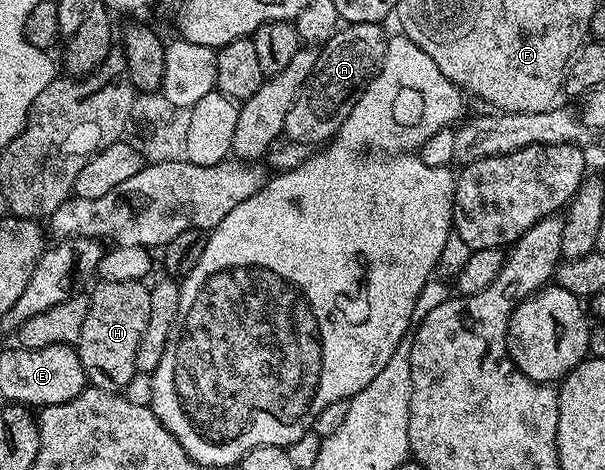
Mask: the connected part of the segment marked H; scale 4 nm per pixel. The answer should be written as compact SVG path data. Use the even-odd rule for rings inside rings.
M100 281L87 302L87 315L81 324L77 343L81 366L85 368L88 383L96 390L126 391L126 386L137 378L137 348L149 324L151 292L146 281Z

